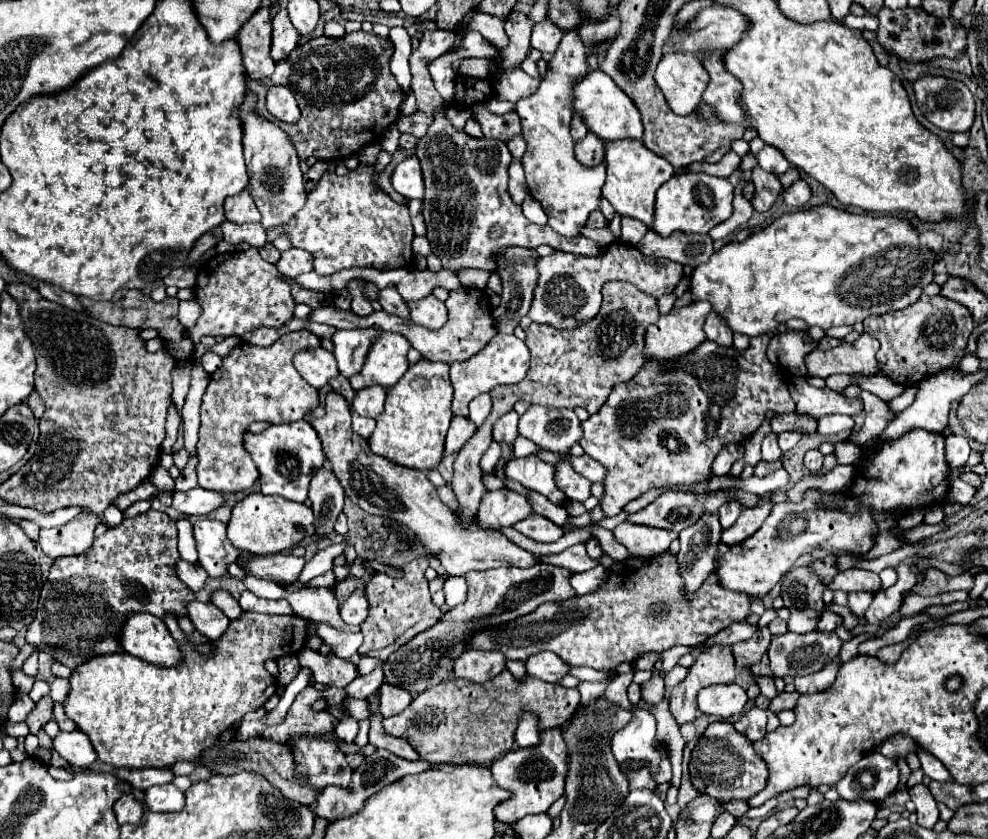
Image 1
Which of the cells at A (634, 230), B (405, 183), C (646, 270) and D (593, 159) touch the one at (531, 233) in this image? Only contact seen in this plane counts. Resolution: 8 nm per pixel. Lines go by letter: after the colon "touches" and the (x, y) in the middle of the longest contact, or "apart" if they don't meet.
A: apart
B: touches (422, 175)
C: touches (578, 253)
D: apart

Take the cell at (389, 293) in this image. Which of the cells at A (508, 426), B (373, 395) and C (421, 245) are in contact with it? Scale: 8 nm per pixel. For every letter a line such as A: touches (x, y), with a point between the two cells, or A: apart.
A: apart
B: apart
C: apart

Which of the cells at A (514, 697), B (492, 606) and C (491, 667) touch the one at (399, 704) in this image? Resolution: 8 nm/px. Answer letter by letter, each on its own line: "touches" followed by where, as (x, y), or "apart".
A: touches (398, 713)
B: touches (397, 686)
C: apart

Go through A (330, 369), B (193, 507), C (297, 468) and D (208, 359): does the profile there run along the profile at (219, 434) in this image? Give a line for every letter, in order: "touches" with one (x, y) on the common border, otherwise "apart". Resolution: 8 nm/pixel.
A: touches (299, 372)
B: touches (211, 490)
C: touches (250, 455)
D: touches (219, 368)

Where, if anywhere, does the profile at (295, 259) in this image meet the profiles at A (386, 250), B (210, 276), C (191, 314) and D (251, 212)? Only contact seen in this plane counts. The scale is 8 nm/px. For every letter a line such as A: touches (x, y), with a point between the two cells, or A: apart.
A: touches (309, 253)
B: touches (280, 272)
C: apart
D: apart

